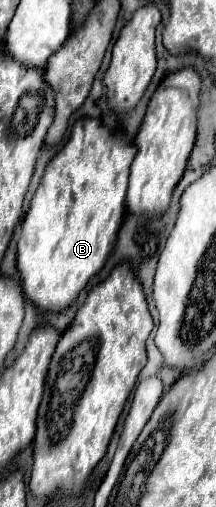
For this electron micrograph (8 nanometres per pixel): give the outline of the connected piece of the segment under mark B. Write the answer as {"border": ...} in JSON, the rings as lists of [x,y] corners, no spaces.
{"border":[[[82,118],[74,124],[70,140],[48,164],[42,182],[32,198],[30,210],[22,222],[22,234],[18,240],[18,270],[22,276],[22,288],[26,298],[44,312],[66,310],[88,284],[88,280],[104,266],[110,250],[116,242],[116,234],[126,214],[126,190],[130,164],[136,156],[136,146],[130,144],[120,132],[106,128],[100,120]]]}

